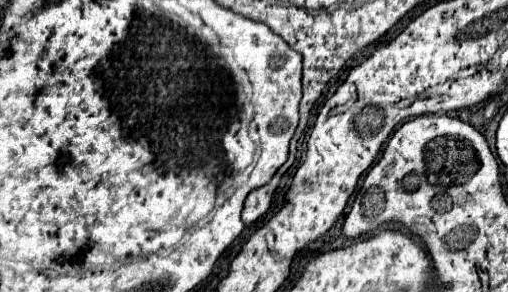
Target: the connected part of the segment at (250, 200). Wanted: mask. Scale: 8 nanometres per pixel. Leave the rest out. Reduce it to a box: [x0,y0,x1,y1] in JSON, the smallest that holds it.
[243,177,279,225]

